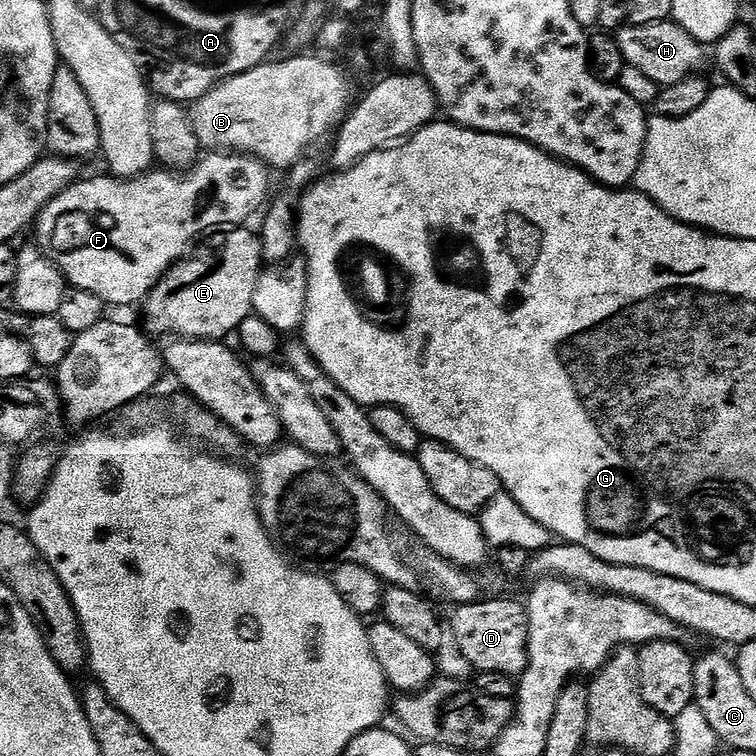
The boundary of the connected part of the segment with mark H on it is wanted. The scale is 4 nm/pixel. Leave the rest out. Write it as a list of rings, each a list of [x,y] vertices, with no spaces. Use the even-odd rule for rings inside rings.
[[[672,20],[658,22],[654,26],[625,26],[615,33],[618,46],[624,55],[624,63],[634,70],[642,70],[646,78],[658,85],[682,82],[682,78],[699,73],[704,64],[705,45],[700,44],[682,26]]]

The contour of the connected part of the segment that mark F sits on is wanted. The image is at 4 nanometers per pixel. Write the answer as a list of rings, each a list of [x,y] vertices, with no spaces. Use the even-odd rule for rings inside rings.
[[[216,150],[197,160],[183,174],[172,170],[156,171],[149,170],[135,178],[117,178],[111,174],[96,176],[93,180],[81,178],[40,211],[34,225],[35,243],[60,267],[65,281],[72,288],[98,294],[108,306],[139,305],[148,299],[152,287],[167,274],[168,269],[189,255],[188,247],[203,232],[243,225],[270,200],[269,169],[255,156],[225,154]]]

